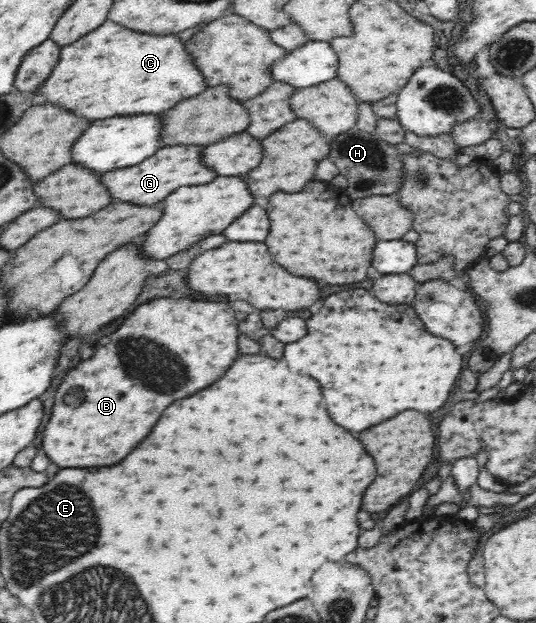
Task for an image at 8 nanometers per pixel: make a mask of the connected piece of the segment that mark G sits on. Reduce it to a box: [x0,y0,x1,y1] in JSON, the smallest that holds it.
[101,145,219,205]

